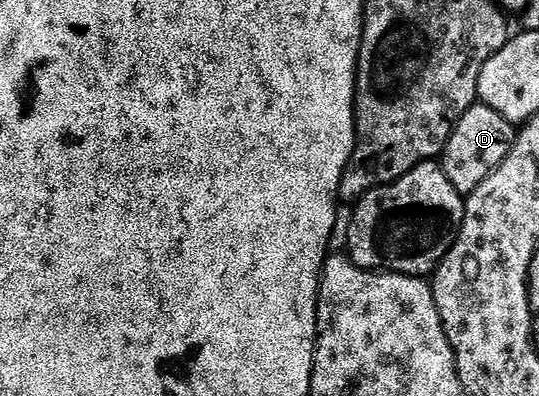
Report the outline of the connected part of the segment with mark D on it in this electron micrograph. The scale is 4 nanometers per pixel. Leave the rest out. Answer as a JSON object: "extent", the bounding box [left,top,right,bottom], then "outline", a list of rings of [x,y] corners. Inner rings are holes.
{"extent":[441,102,517,194],"outline":[[[477,102],[457,122],[453,134],[449,134],[449,142],[445,146],[441,157],[443,172],[453,182],[456,192],[470,194],[505,162],[509,150],[513,146],[517,135],[516,125],[508,122],[497,110],[493,110],[488,104]]]}

